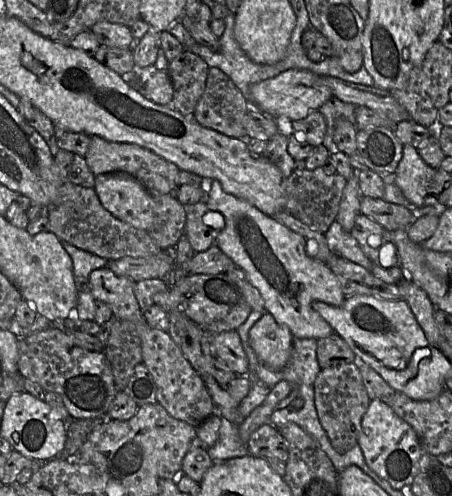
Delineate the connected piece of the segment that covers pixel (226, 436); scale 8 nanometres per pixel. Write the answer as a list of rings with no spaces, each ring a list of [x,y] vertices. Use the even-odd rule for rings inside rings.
[[[222,418],[217,442],[206,448],[212,460],[227,460],[249,454],[247,444],[239,437],[238,425]]]

